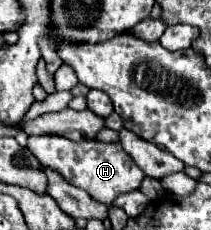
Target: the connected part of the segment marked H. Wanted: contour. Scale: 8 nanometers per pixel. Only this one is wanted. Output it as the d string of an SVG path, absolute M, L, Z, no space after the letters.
M38 136L28 138L28 150L40 160L40 164L58 170L58 174L62 174L68 182L86 190L94 200L106 206L110 206L116 196L138 190L146 176L138 166L134 166L134 160L118 144L102 144L96 140L70 142L68 138Z

